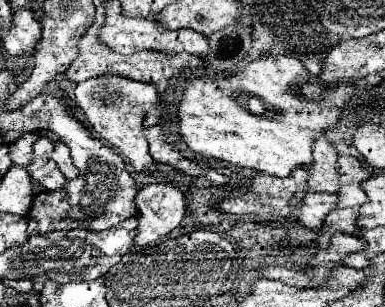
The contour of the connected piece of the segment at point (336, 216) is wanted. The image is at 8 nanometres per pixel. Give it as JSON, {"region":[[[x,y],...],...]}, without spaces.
{"region":[[[344,208],[344,210],[334,210],[328,214],[326,222],[324,222],[324,228],[320,230],[320,248],[328,248],[332,236],[336,232],[342,232],[342,234],[350,234],[350,236],[358,236],[362,234],[362,230],[356,226],[356,218],[358,218],[358,212],[356,208]]]}

